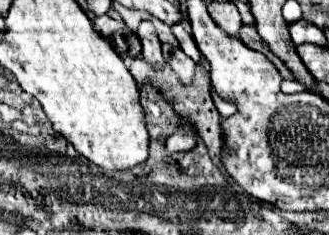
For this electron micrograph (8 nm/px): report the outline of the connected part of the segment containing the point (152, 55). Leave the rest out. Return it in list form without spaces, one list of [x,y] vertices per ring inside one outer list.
[[[149,19],[141,21],[139,39],[141,39],[141,45],[143,45],[143,57],[147,61],[151,61],[151,65],[155,69],[165,67],[165,61],[163,61],[163,55],[161,55],[161,41],[159,41],[159,37],[155,33],[155,27]]]

